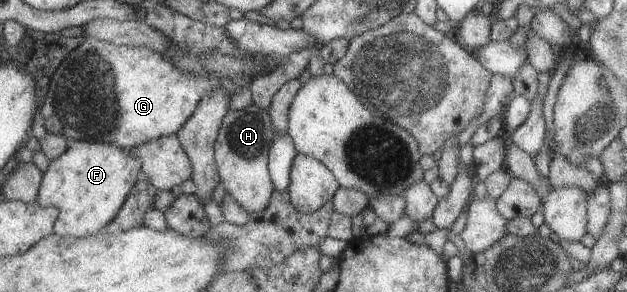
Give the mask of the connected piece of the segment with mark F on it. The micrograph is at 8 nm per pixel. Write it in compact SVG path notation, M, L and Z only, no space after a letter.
M70 139L66 150L41 172L42 180L35 203L40 208L55 208L58 217L52 233L60 238L86 238L110 222L120 210L132 186L141 177L138 158L114 144Z

